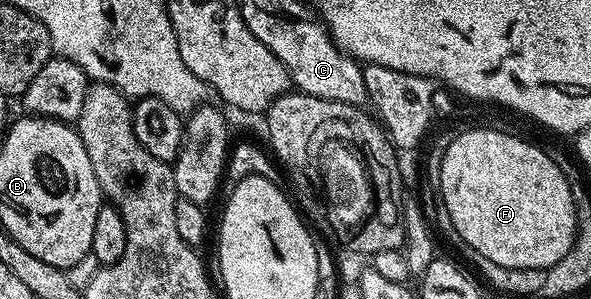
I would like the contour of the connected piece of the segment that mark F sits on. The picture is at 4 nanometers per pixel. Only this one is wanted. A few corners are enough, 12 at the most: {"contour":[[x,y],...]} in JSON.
{"contour":[[454,138],[437,192],[467,248],[551,268],[569,182],[538,143]]}

